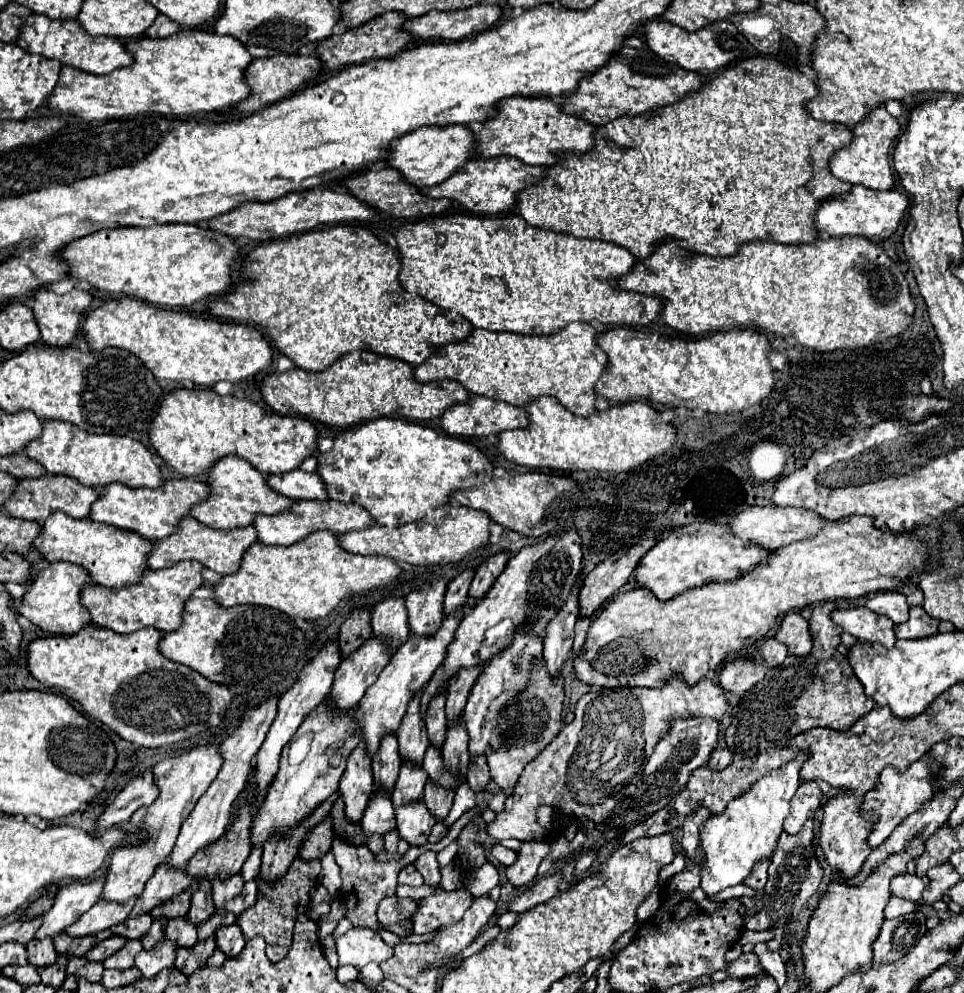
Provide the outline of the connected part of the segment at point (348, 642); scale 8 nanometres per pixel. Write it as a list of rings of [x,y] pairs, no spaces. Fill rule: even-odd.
[[[355,609],[351,611],[339,631],[339,645],[343,655],[347,657],[349,653],[353,653],[355,649],[359,649],[359,645],[365,641],[365,637],[371,637],[373,629],[371,629],[371,611],[369,609]]]

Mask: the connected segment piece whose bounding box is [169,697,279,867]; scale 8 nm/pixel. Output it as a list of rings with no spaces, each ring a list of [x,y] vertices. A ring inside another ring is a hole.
[[[267,697],[265,701],[261,701],[259,705],[247,709],[237,725],[237,729],[221,743],[221,753],[223,753],[223,767],[219,769],[219,775],[215,777],[215,781],[209,785],[209,789],[201,795],[201,799],[197,801],[195,809],[191,811],[191,815],[185,819],[181,833],[177,837],[177,843],[173,847],[173,853],[169,857],[169,863],[173,867],[183,867],[187,865],[187,861],[205,845],[217,841],[229,821],[231,821],[231,813],[233,813],[233,805],[237,801],[237,797],[241,795],[243,787],[245,787],[245,779],[251,773],[251,759],[255,757],[255,753],[261,749],[263,745],[263,737],[267,735],[267,729],[271,727],[271,721],[275,719],[277,713],[277,703],[279,697]]]

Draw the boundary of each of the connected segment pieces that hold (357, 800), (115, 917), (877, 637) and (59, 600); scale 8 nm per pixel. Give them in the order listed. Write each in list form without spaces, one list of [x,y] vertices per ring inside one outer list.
[[[359,743],[349,755],[345,773],[339,781],[339,791],[345,801],[345,813],[351,821],[361,821],[373,789],[375,781],[371,773],[371,759],[367,755],[367,747]]]
[[[99,899],[87,913],[83,913],[79,917],[79,921],[75,921],[75,925],[67,927],[65,931],[71,937],[85,937],[85,935],[105,931],[105,929],[109,929],[113,925],[123,923],[129,917],[133,905],[135,905],[135,901],[115,903],[115,901]]]
[[[851,607],[851,609],[835,609],[831,619],[843,627],[843,631],[851,633],[859,641],[881,643],[885,647],[893,647],[897,637],[893,633],[893,621],[869,611],[867,607]]]
[[[63,561],[51,563],[45,569],[39,569],[31,577],[31,583],[29,583],[25,595],[21,597],[21,603],[15,605],[15,611],[47,633],[73,635],[79,629],[83,629],[87,623],[91,623],[87,611],[79,603],[79,593],[83,589],[83,585],[87,585],[87,583],[91,583],[91,579],[87,577],[87,571],[79,569],[79,565],[71,565],[71,563],[63,563]]]

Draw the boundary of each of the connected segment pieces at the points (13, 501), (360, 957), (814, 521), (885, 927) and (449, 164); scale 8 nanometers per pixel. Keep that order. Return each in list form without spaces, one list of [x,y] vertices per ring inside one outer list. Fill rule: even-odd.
[[[43,475],[39,479],[19,479],[13,495],[3,503],[3,509],[17,517],[17,515],[31,515],[27,517],[29,521],[45,521],[49,517],[49,513],[53,511],[63,511],[75,519],[83,519],[87,517],[95,497],[99,493],[91,487],[81,485],[77,479],[67,477],[67,475]]]
[[[349,929],[337,939],[337,953],[339,965],[361,969],[371,961],[387,961],[393,955],[393,947],[389,947],[373,929]]]
[[[745,507],[741,513],[737,513],[727,529],[729,533],[741,537],[743,541],[751,541],[767,551],[775,551],[779,547],[785,547],[793,541],[801,541],[801,539],[807,539],[807,537],[815,537],[815,533],[819,533],[821,525],[825,521],[821,517],[817,517],[815,513],[811,513],[809,509],[795,509],[795,507]]]
[[[921,909],[895,919],[885,919],[875,943],[871,945],[873,965],[903,957],[925,935],[925,919],[927,917]]]
[[[447,125],[447,127],[419,127],[395,141],[391,141],[389,155],[385,163],[393,167],[395,171],[401,173],[401,177],[415,185],[417,189],[421,187],[433,187],[443,183],[455,169],[463,167],[467,163],[467,157],[473,157],[473,147],[475,139],[471,131],[465,125]]]

